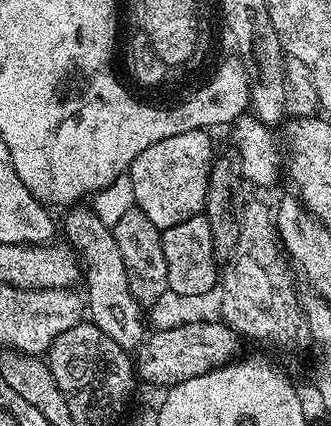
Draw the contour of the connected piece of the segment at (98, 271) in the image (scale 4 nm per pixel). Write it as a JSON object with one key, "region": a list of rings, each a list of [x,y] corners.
{"region":[[[72,205],[67,208],[62,223],[62,235],[70,244],[72,251],[78,256],[82,268],[82,287],[88,290],[86,295],[86,311],[90,314],[90,321],[110,341],[114,341],[125,351],[132,353],[144,342],[144,315],[142,305],[130,293],[130,285],[126,281],[126,269],[122,265],[122,255],[118,253],[118,245],[112,236],[111,226],[103,223],[88,205]]]}

